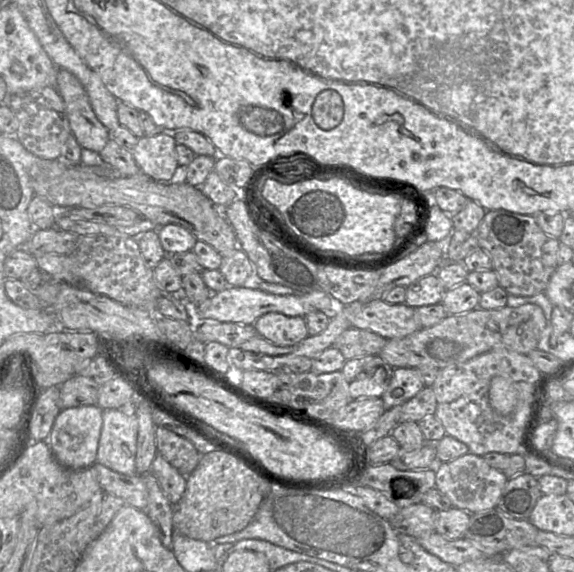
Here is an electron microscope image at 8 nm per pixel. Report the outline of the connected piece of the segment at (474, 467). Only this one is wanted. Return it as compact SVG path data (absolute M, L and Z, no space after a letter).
M467 453L455 460L435 466L435 488L448 497L452 506L469 514L497 507L508 478L489 465L483 457Z

